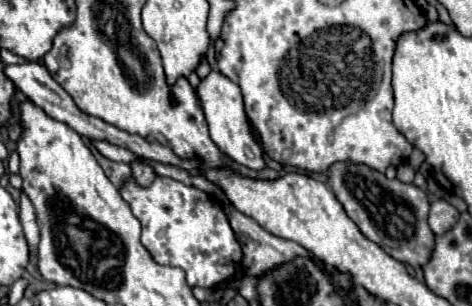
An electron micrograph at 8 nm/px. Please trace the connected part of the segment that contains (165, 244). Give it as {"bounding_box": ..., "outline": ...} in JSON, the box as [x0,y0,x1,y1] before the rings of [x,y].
{"bounding_box":[119,176,241,288],"outline":[[[157,176],[149,188],[141,188],[133,178],[129,178],[119,192],[129,202],[135,218],[141,222],[141,242],[149,248],[157,264],[183,268],[191,288],[213,288],[215,284],[237,276],[241,266],[241,246],[233,240],[233,230],[225,220],[221,204],[209,194],[161,176]]]}

